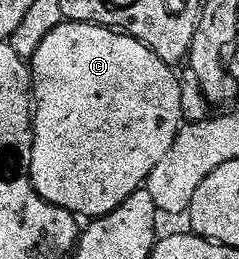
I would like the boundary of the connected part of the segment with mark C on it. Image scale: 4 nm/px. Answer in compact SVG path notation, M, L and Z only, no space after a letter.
M61 22L46 34L42 46L38 46L38 50L30 57L30 67L34 97L34 119L32 122L34 147L31 149L31 151L33 150L32 172L30 171L32 184L35 185L38 194L42 194L42 198L46 202L59 208L65 208L67 212L73 213L77 217L109 216L115 208L122 206L122 202L126 202L126 198L130 198L147 185L148 175L152 173L154 166L158 166L158 162L162 162L162 158L166 158L166 154L170 154L170 146L174 146L174 138L178 138L180 125L185 123L182 112L182 90L173 65L158 58L158 54L154 54L154 50L147 48L141 40L135 40L133 36L129 36L127 31L117 30L103 24Z

